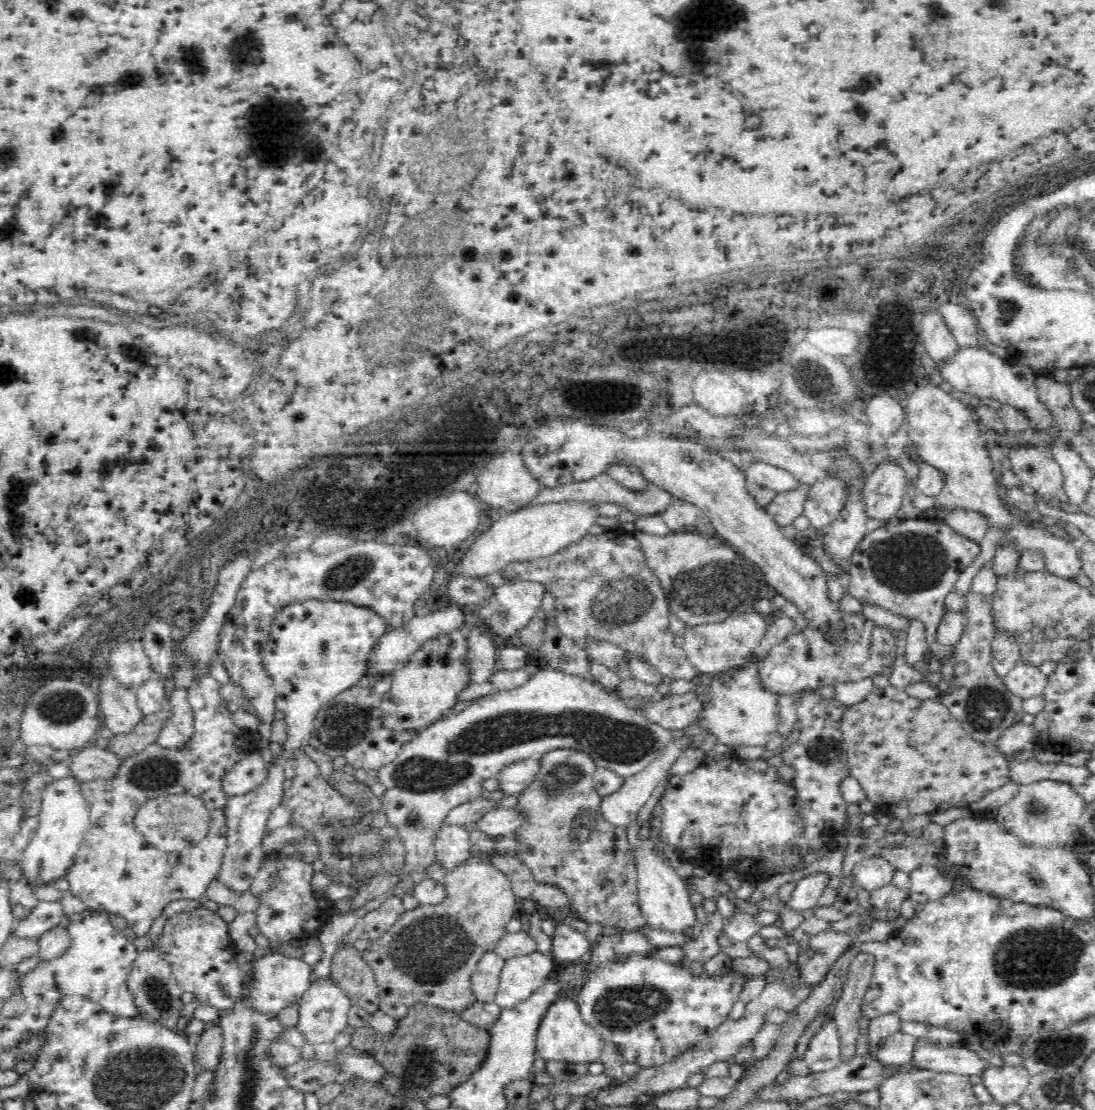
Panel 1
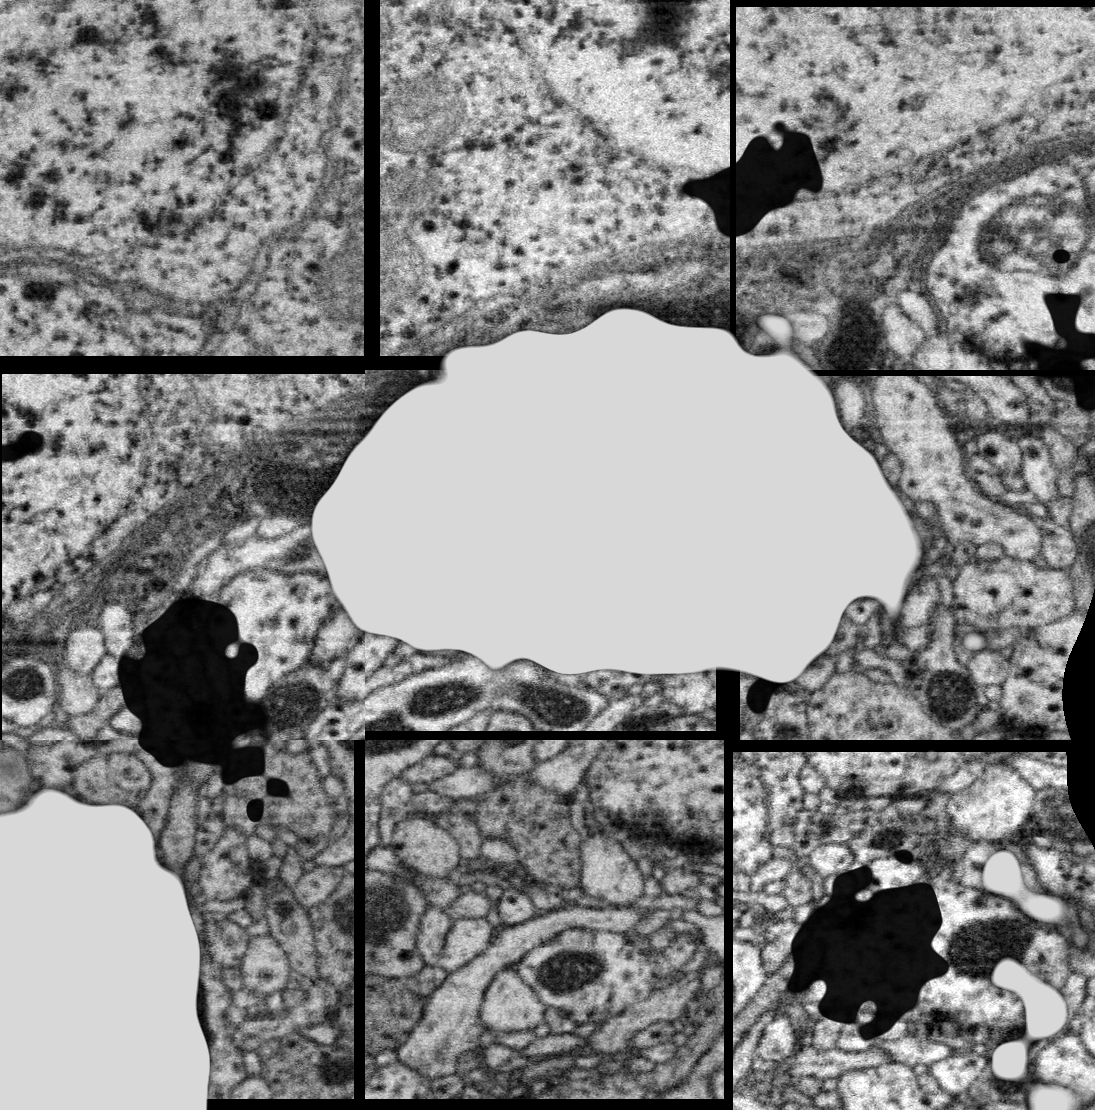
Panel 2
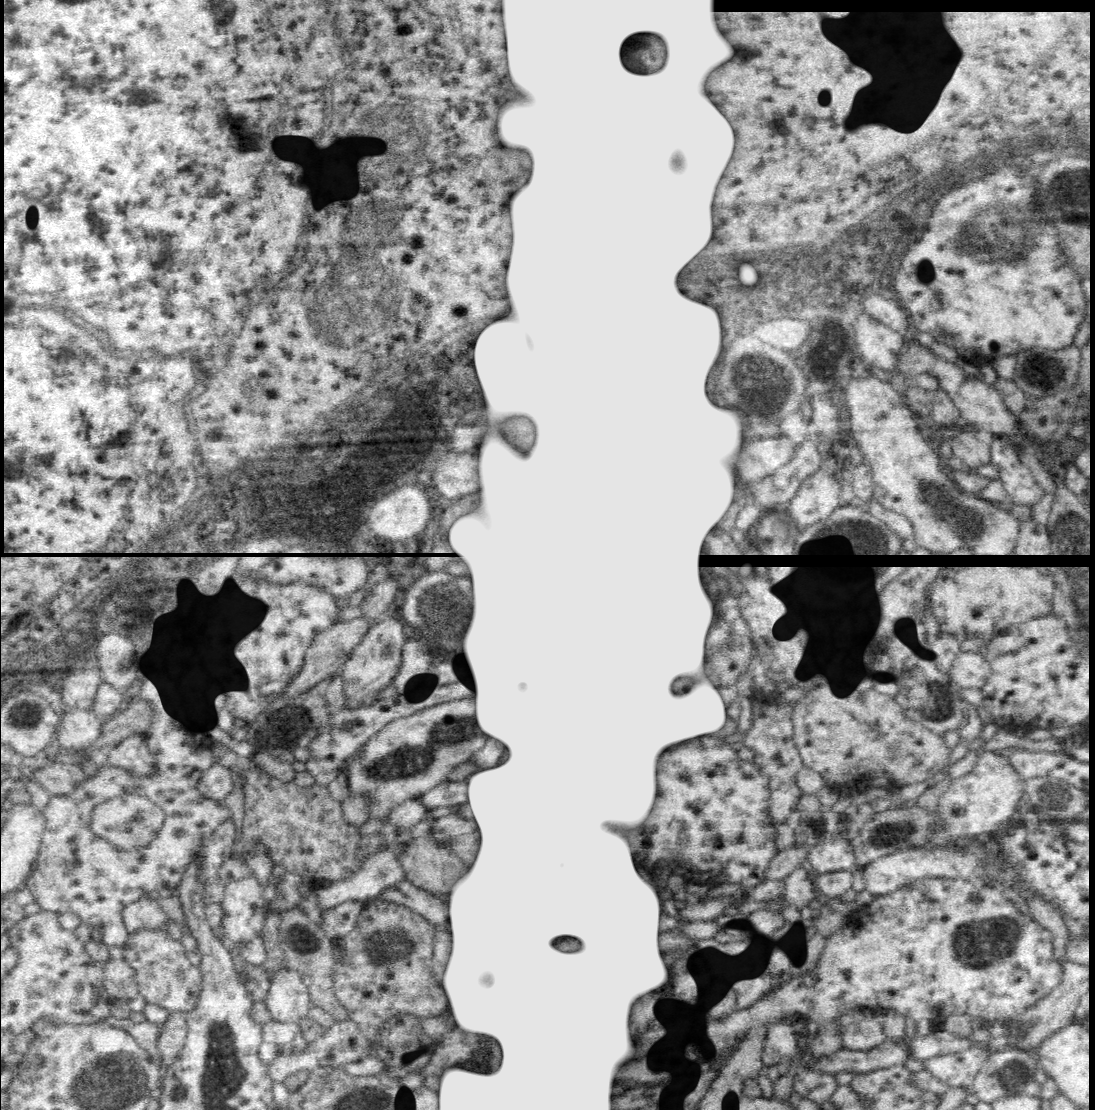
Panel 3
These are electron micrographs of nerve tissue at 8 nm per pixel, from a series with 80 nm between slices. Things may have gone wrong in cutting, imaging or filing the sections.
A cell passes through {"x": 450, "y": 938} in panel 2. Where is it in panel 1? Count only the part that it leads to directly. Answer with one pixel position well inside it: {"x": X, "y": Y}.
{"x": 521, "y": 979}

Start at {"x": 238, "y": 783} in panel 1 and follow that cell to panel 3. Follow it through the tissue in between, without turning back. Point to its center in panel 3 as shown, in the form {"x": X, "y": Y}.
{"x": 215, "y": 783}

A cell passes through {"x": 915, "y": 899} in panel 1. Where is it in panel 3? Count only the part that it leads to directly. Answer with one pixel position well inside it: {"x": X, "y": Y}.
{"x": 887, "y": 875}

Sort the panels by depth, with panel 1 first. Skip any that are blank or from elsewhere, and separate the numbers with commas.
1, 2, 3

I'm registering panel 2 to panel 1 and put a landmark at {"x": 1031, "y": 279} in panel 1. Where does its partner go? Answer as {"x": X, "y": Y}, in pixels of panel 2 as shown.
{"x": 992, "y": 268}

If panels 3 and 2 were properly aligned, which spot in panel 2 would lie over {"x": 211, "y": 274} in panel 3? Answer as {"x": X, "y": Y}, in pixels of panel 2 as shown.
{"x": 225, "y": 232}

